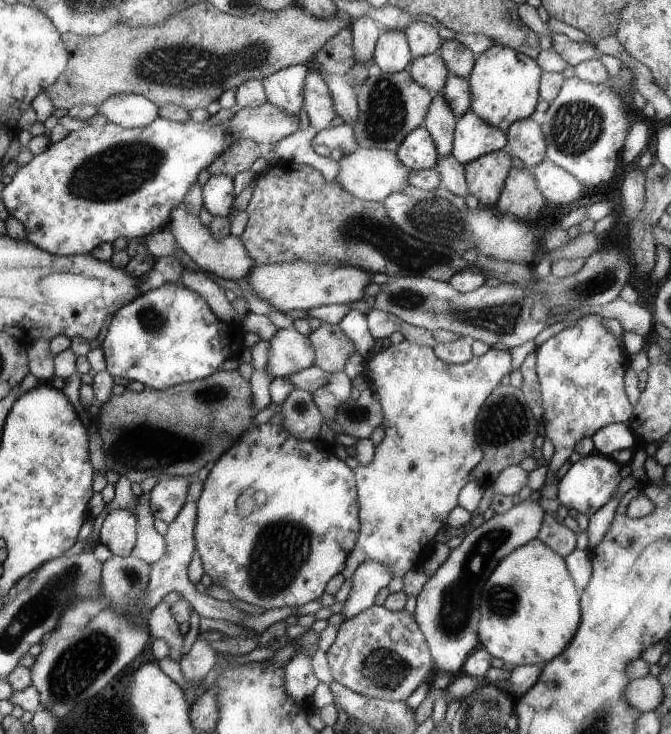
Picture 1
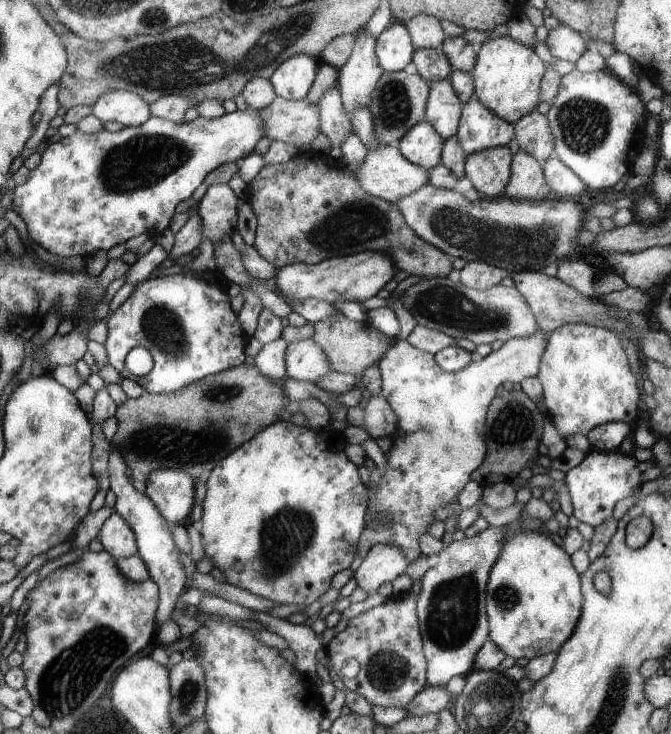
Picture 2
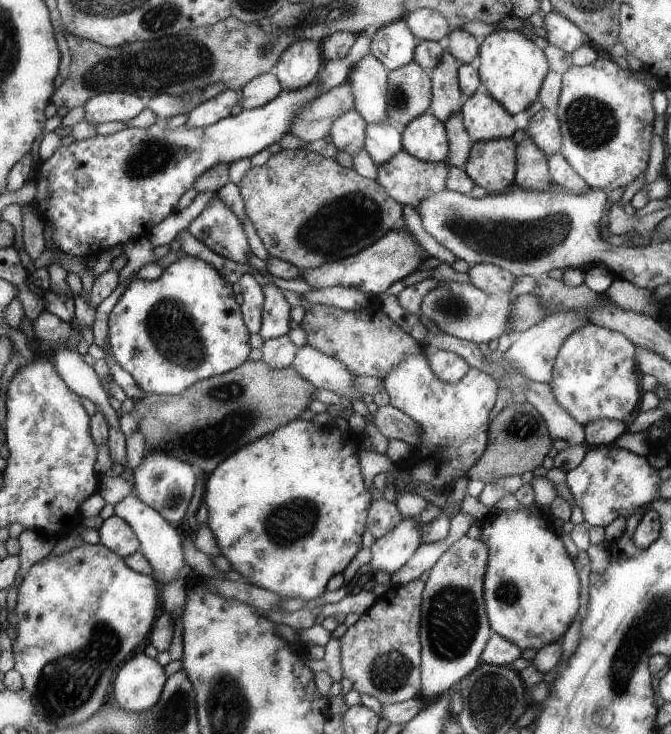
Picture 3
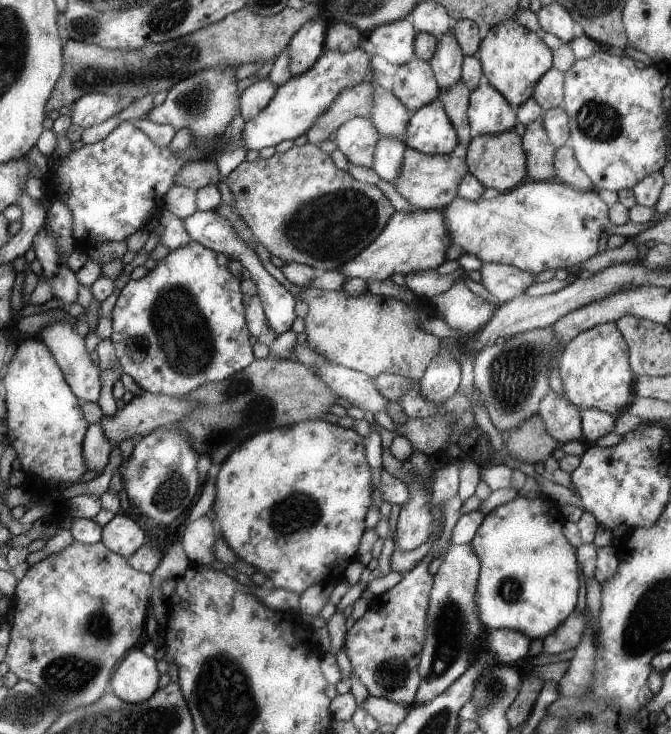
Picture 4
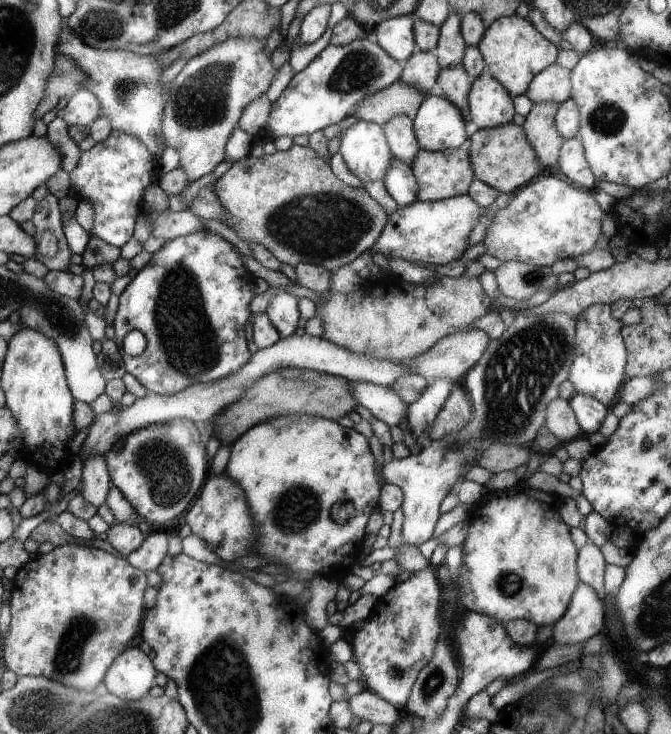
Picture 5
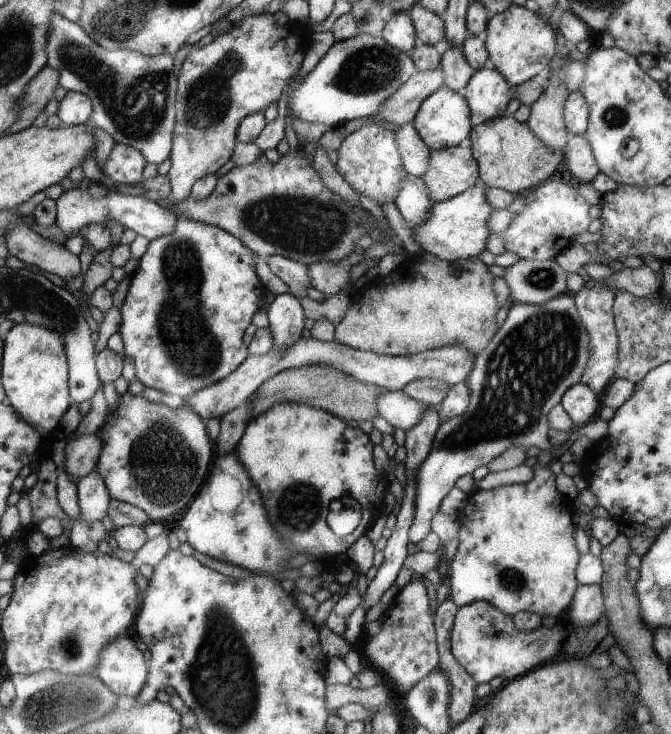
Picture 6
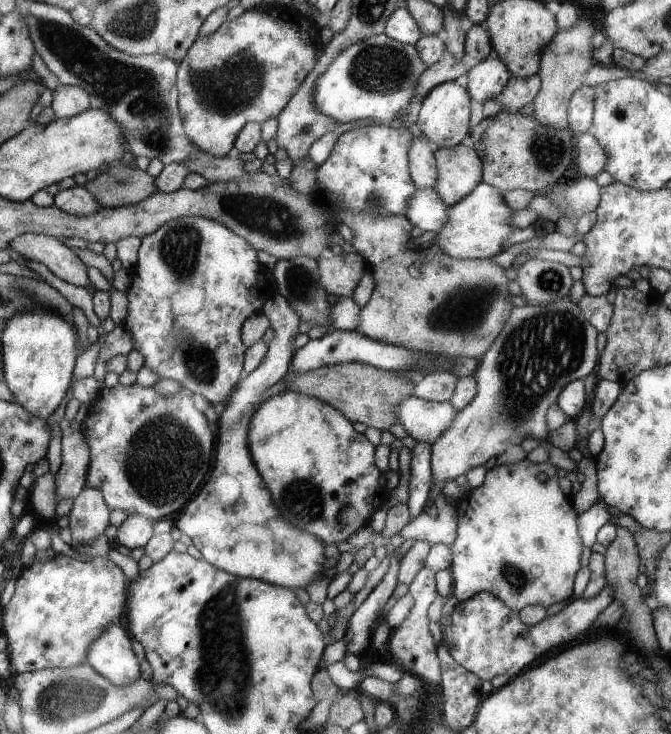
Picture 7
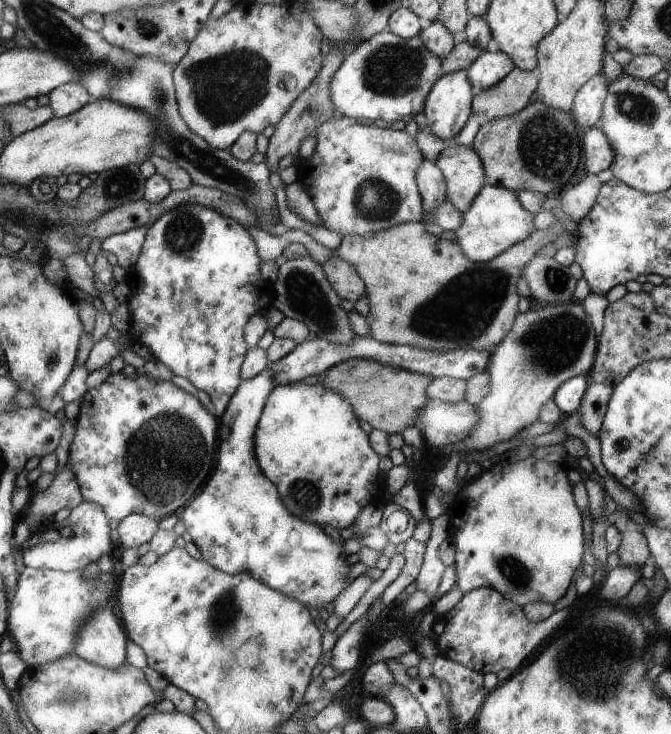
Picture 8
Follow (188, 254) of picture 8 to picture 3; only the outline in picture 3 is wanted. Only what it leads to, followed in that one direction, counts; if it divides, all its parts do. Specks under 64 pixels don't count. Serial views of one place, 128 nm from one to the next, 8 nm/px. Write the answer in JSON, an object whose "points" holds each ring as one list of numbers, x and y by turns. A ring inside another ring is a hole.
{"points":[[186,254,165,268,158,279,148,281,136,278,126,286,110,312,106,346,112,352,113,360,133,376,146,394,182,394,198,381,220,376,222,372,230,372,232,368,245,364,250,354,250,344,249,330,246,330,243,318,232,292,232,284,224,280,212,264]]}

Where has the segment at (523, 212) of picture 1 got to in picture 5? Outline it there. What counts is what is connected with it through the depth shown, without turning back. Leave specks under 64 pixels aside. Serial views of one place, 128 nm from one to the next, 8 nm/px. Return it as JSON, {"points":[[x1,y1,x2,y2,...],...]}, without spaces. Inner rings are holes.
{"points":[[556,102,533,104,523,124,529,142,533,144,542,166,546,166,548,172,555,170,561,158,562,143,565,141,554,124,558,108,560,105]]}

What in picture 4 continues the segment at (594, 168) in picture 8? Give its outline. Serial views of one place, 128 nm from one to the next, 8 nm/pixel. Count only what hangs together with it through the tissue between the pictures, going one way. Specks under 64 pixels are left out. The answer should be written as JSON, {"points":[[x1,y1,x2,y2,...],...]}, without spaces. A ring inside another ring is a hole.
{"points":[[570,144,560,147,556,150,556,156,554,157,554,163,556,164,558,180,570,186,576,190,594,190,596,187,593,184,593,180,584,170,582,170,576,156,574,156,574,150]]}

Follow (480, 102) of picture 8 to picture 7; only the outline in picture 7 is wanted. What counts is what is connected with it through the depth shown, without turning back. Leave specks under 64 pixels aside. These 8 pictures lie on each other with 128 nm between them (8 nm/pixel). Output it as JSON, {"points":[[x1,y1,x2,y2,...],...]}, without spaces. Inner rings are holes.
{"points":[[536,75,527,78,512,76,506,90,498,99,507,110,520,111,526,104,534,101,541,91,541,79]]}

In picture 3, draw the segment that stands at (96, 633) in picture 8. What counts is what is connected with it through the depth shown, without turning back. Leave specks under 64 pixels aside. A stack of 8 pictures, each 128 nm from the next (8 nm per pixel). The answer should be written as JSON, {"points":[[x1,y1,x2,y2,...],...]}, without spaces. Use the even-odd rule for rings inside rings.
{"points":[[136,654,118,670,112,694,122,710,144,712,160,700,166,680,164,667,156,659]]}

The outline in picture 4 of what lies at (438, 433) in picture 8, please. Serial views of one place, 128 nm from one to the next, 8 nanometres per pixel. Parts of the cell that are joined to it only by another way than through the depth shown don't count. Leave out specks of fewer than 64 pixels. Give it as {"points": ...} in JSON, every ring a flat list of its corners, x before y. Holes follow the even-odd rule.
{"points":[[330,361,314,366,314,370,338,398,348,400,352,407,358,407,361,413,370,411,374,416,378,412,388,414,388,400,384,398,384,394,380,394,373,378,367,374]]}

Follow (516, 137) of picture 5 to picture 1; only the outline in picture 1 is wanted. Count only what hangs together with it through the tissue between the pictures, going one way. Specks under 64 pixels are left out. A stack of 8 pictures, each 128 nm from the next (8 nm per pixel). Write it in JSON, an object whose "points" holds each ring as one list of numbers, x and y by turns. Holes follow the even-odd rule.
{"points":[[504,149,485,154,464,165,469,193,474,194,480,206,495,207,504,192,512,160]]}

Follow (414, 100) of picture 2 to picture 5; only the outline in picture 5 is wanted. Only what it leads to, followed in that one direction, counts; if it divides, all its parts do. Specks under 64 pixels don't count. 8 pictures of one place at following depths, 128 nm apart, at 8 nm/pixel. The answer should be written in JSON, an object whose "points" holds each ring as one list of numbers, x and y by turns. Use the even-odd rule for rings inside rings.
{"points":[[416,50,413,56,405,61,401,81,418,88,424,94,430,94,429,91,437,84,440,72,441,64,434,53]]}

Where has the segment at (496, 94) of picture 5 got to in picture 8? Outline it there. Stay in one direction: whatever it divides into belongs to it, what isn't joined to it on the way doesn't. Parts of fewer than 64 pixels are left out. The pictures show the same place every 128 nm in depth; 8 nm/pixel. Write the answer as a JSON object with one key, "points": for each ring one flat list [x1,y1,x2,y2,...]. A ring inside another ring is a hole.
{"points":[[492,47,482,52,466,72,474,94,477,94,498,85,498,82,506,79,515,69,516,64,508,55]]}

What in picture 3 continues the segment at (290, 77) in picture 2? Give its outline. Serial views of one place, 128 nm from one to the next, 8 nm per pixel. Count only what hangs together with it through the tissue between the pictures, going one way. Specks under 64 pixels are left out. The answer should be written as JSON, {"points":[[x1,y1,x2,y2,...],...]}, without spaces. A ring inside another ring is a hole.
{"points":[[298,40,281,55,273,72,283,90,302,90,316,80,323,63,321,42]]}

